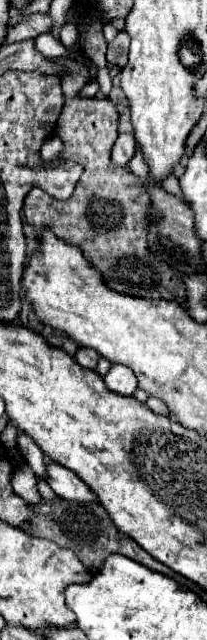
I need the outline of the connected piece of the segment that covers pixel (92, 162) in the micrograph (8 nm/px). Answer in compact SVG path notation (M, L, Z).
M58 57L54 63L62 69L60 79L64 91L64 111L58 121L58 137L64 143L60 159L80 163L84 173L76 183L72 197L66 201L58 201L34 187L24 199L26 221L36 227L36 233L50 227L56 237L78 245L114 291L144 299L170 299L184 305L184 283L170 267L156 261L148 251L146 207L150 205L150 199L144 193L142 179L128 169L110 163L110 149L118 137L118 111L96 111L98 99L80 97L82 87L90 79L88 65L72 57Z

